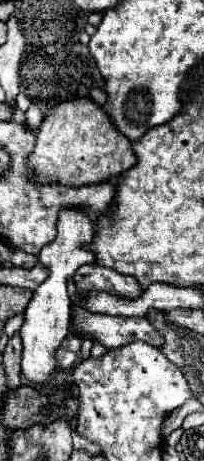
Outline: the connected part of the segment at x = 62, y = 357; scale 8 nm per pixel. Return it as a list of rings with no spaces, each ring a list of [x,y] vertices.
[[[70,334],[68,338],[64,338],[64,342],[60,344],[60,348],[56,350],[56,362],[58,362],[60,370],[70,368],[78,360],[78,356],[80,356],[80,344],[82,344],[80,336]]]

